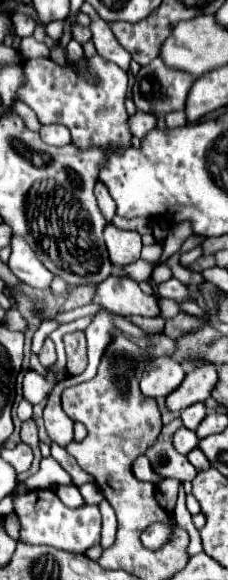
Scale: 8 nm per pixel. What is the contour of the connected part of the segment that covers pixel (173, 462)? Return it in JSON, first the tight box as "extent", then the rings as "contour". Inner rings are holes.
{"extent":[146,418,196,482],"contour":[[[180,418],[173,420],[162,428],[160,436],[156,438],[156,442],[152,446],[146,448],[146,458],[150,460],[152,464],[152,470],[162,476],[162,478],[176,478],[180,482],[186,482],[186,480],[192,480],[196,476],[196,470],[192,466],[186,464],[184,456],[176,452],[172,443],[172,431],[178,429],[180,424]]]}

